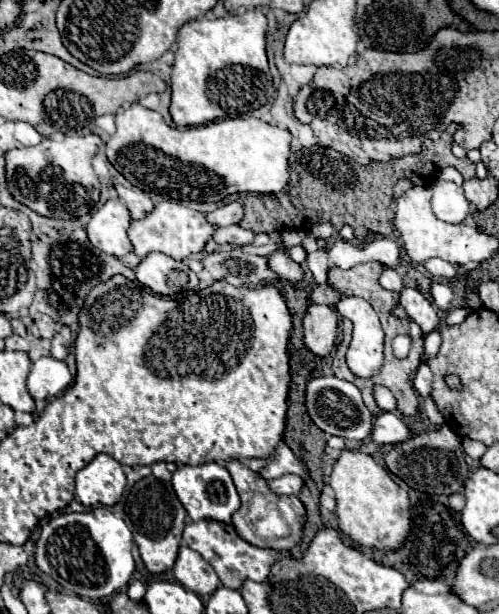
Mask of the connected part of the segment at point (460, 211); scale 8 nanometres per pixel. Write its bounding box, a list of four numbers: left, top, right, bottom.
[433,179,471,223]

